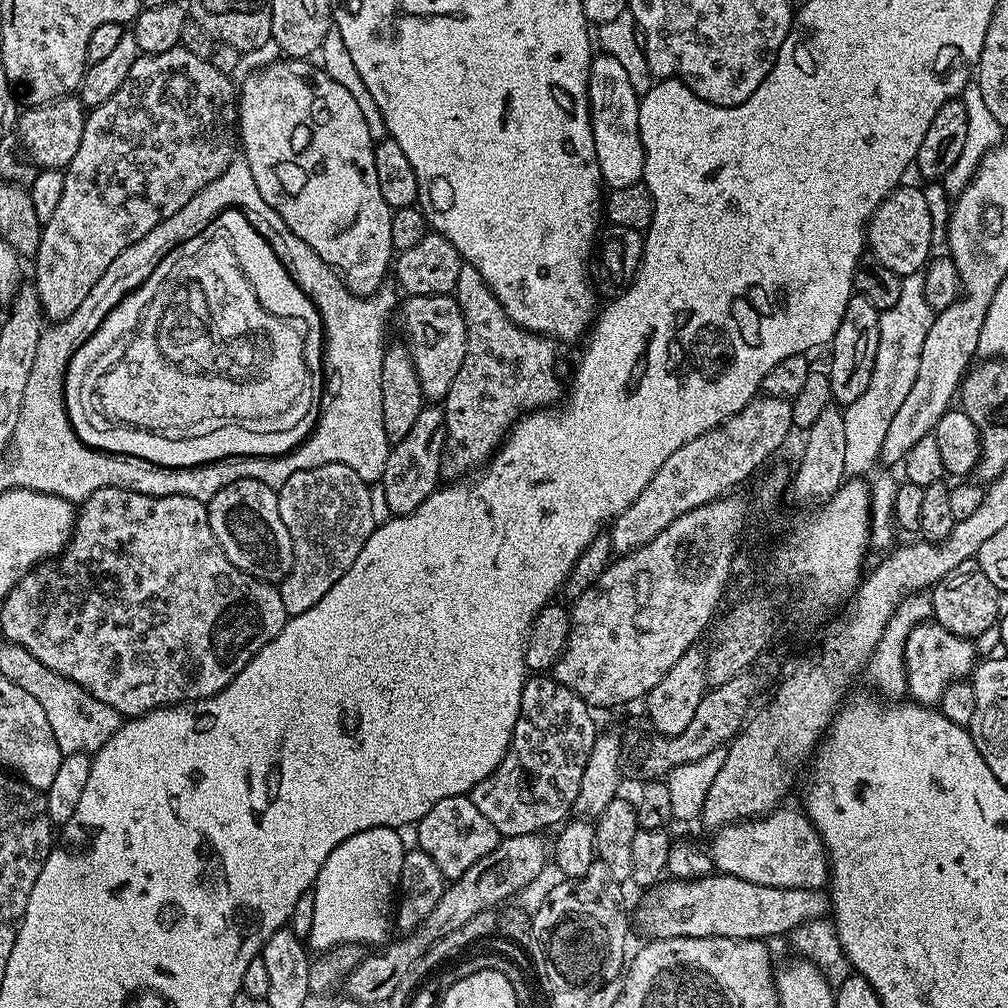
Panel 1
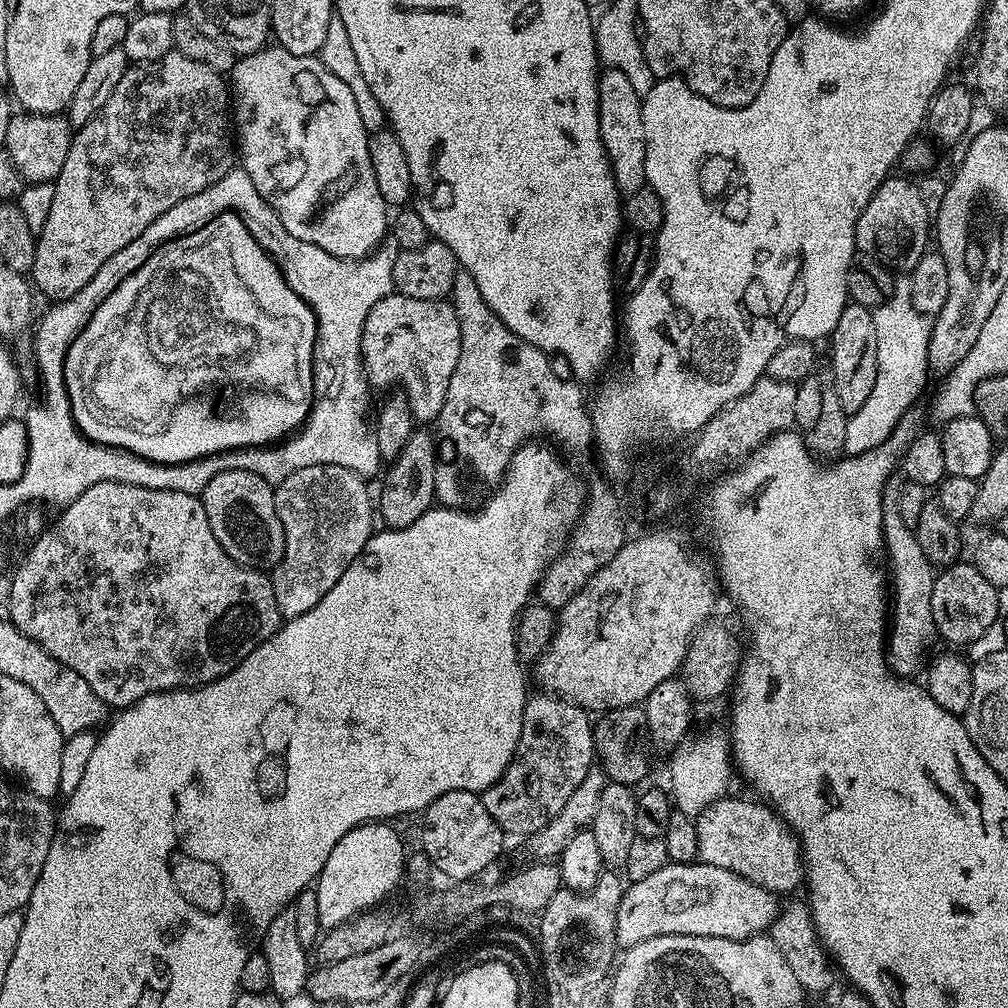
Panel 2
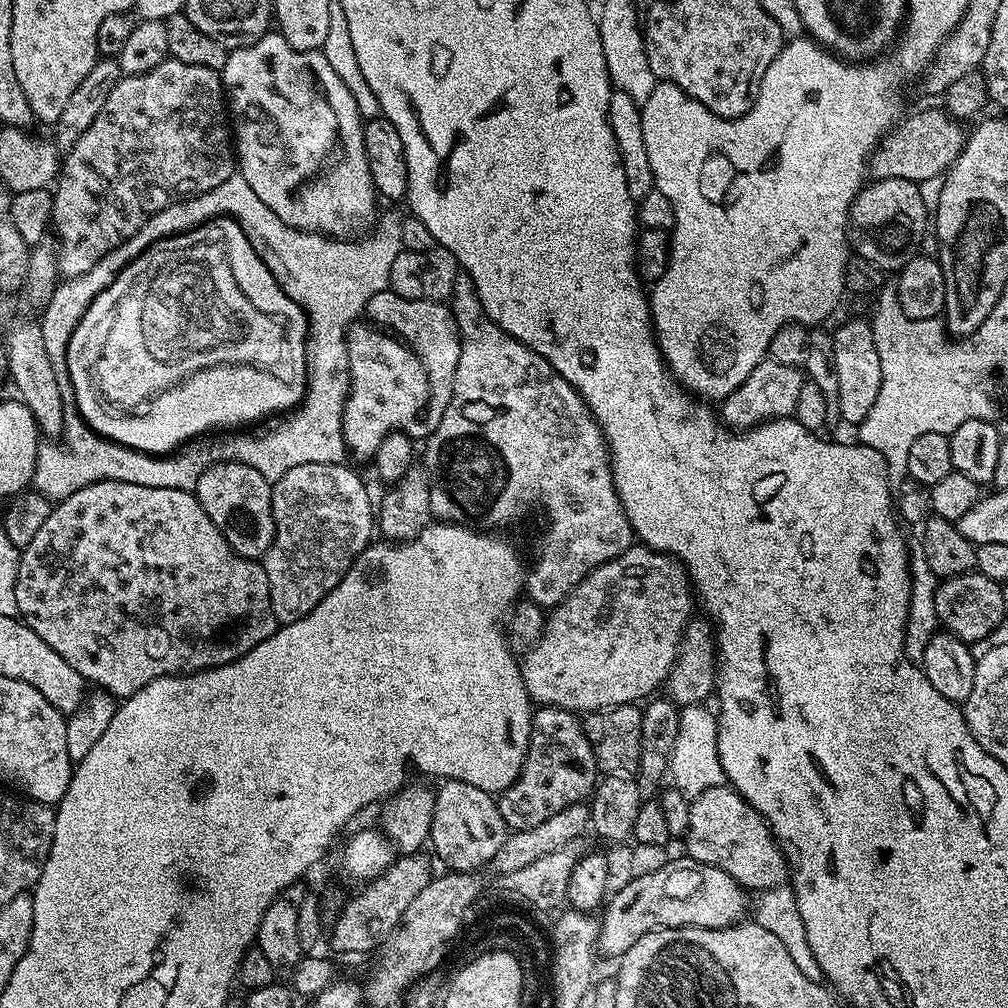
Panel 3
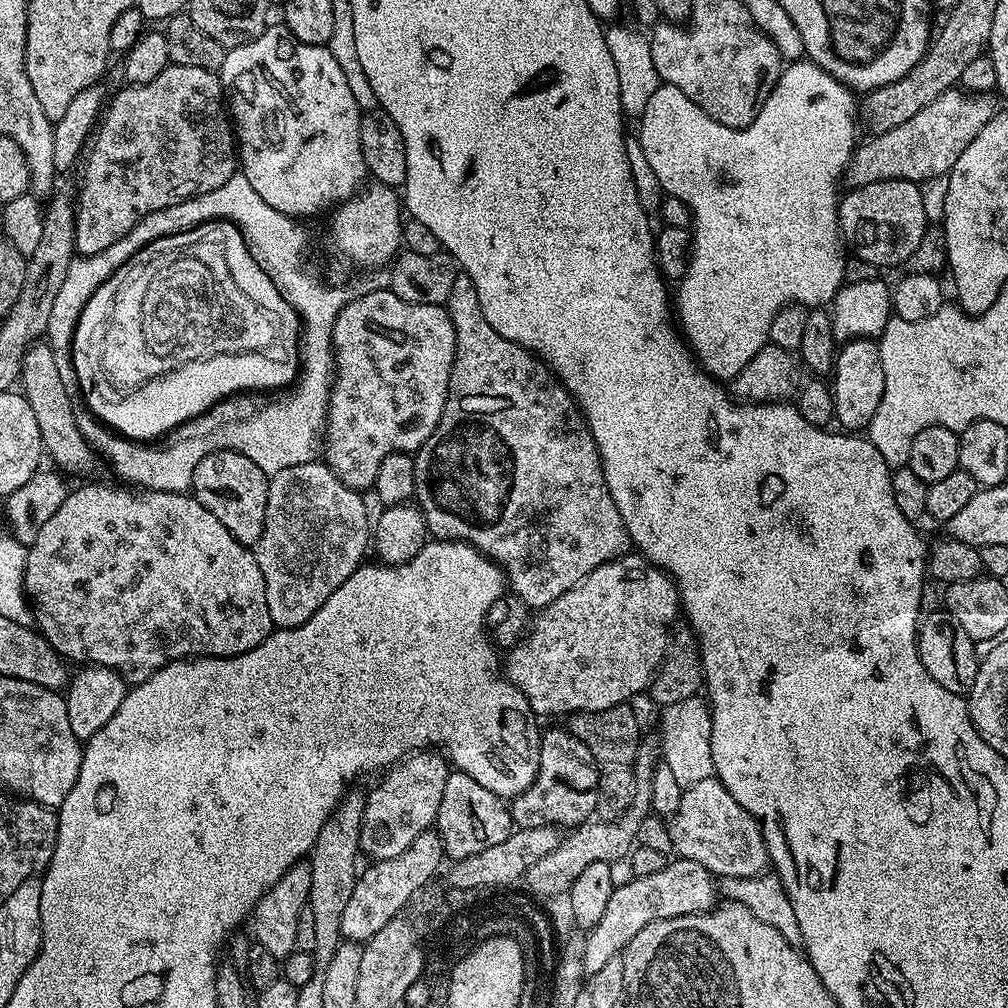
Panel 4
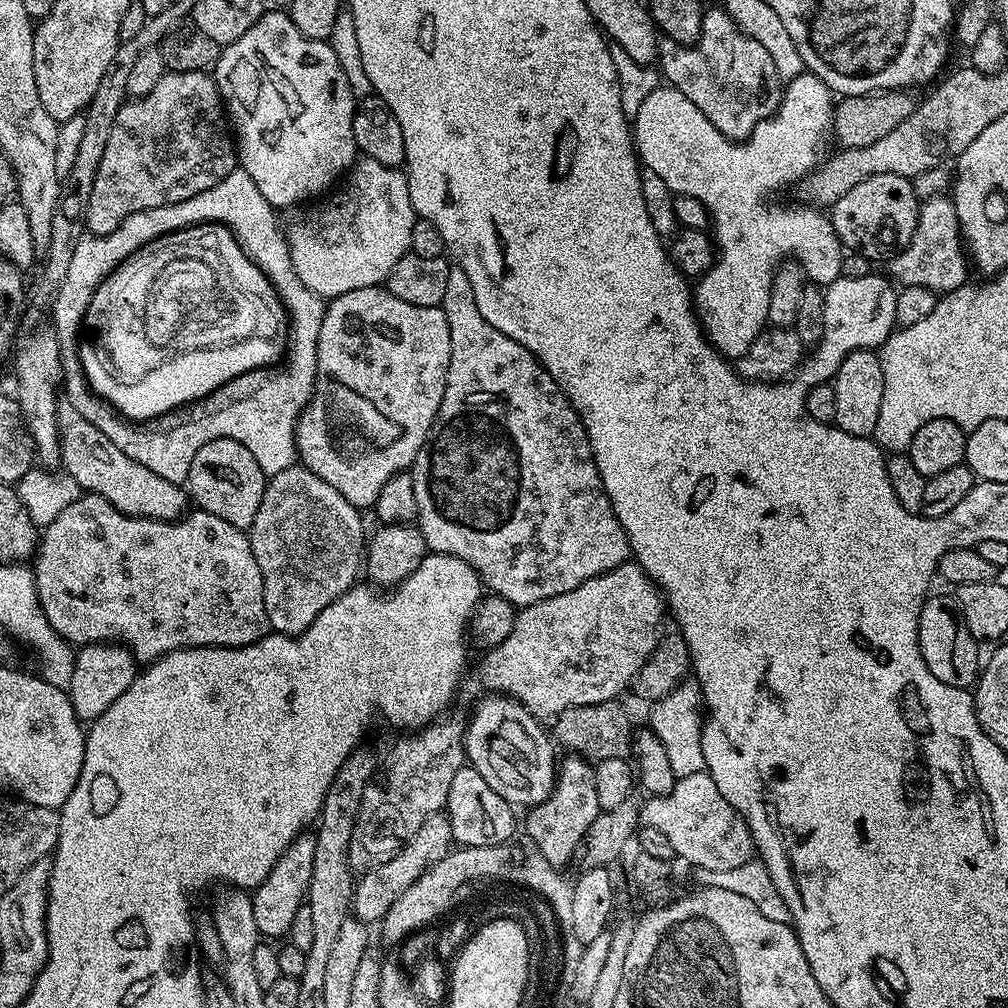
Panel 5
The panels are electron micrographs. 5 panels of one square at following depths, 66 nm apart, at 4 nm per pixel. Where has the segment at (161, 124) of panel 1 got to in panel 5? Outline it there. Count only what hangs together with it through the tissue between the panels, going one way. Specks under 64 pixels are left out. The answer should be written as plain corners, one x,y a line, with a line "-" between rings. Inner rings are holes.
165,71
162,82
158,82
150,94
129,99
118,110
118,118
114,118
98,175
94,178
94,190
90,190
87,231
93,236
105,236
110,230
118,230
118,226
122,226
130,214
138,214
138,210
154,210
154,206
186,202
186,198
194,198
194,194
202,194
202,190
218,186
218,182
237,166
234,132
215,79
206,72

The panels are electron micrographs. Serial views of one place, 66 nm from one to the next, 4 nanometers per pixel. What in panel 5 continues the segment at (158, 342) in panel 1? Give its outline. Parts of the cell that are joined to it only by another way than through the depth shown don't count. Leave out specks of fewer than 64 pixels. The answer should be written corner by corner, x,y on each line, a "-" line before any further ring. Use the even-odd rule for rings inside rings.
198,224
194,228
183,228
180,232
171,232
151,240
132,256
128,256
98,286
94,298
84,315
83,331
86,335
79,341
80,365
88,387
100,397
107,400
120,415
133,422
155,420
157,416
165,416
176,408
183,408
197,403
218,390
226,382
238,378
255,368
267,368
281,363
286,352
286,320
276,320
270,311
268,296
263,291
250,286
247,279
240,280
238,273
232,269
229,253
221,242
216,241
216,232
224,229
223,224

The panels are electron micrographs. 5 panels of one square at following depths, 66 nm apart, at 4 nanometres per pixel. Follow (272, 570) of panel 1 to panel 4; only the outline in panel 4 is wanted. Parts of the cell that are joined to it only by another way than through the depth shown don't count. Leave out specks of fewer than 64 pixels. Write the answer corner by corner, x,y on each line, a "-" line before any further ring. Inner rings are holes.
226,446
217,452
206,454
202,462
194,470
194,478
190,489
195,496
238,542
255,546
262,536
263,522
266,519
266,500
269,473
259,468
244,450
-
233,448
233,449
232,449
-
240,451
240,452
235,452

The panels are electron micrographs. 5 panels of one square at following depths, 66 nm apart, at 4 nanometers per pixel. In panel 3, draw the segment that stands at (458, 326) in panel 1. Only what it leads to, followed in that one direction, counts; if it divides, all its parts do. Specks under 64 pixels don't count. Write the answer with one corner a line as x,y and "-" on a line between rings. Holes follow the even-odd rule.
385,290
374,294
370,302
365,306
360,319
352,323
348,328
348,369
350,370
350,386
346,406
342,414
342,434
344,435
345,449
356,460
371,461
376,455
378,446
382,446
382,438
386,438
391,432
405,432
413,441
420,442
432,435
432,431
442,422
442,414
446,414
446,406
452,397
454,386
454,374
458,370
458,354
460,353
460,335
456,329
456,323
452,317
451,307
444,302
430,302
429,300
411,300
402,298
398,293

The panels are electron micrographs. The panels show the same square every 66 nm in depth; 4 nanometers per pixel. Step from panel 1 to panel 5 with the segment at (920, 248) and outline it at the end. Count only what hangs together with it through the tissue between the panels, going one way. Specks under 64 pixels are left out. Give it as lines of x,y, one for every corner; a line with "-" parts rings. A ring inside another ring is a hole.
874,174
842,194
830,209
832,230
841,245
869,258
891,258
901,252
914,238
922,203
921,197
916,197
916,188
912,184
915,183
907,176

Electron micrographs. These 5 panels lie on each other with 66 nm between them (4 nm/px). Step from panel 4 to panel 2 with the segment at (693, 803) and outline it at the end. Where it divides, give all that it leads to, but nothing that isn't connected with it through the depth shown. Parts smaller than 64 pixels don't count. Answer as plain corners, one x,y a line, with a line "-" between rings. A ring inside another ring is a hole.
728,799
715,800
709,808
705,808
699,816
695,817
699,863
722,866
722,870
730,870
734,874
768,889
769,892
777,894
792,892
799,884
801,887
806,876
806,869
800,850
800,841
796,839
792,829
763,802
751,804
748,800

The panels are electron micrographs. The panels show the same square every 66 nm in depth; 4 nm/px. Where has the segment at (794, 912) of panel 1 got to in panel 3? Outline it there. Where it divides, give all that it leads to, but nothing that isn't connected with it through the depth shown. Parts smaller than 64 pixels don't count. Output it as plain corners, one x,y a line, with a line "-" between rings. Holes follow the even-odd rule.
681,854
677,860
670,858
654,874
634,876
627,882
611,893
603,909
604,916
599,917
601,957
618,958
626,954
642,934
656,928
729,928
731,924
741,923
750,908
749,897
744,897
745,889
733,876
687,854

